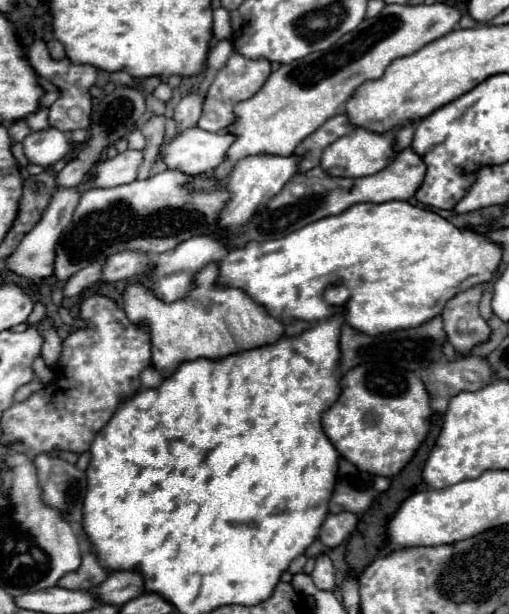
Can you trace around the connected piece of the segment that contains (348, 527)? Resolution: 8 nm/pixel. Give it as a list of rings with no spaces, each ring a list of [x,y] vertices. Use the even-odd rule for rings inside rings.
[[[343,511],[339,515],[329,515],[321,527],[319,539],[327,547],[337,547],[351,537],[351,533],[357,529],[357,523],[359,517],[355,513]]]

